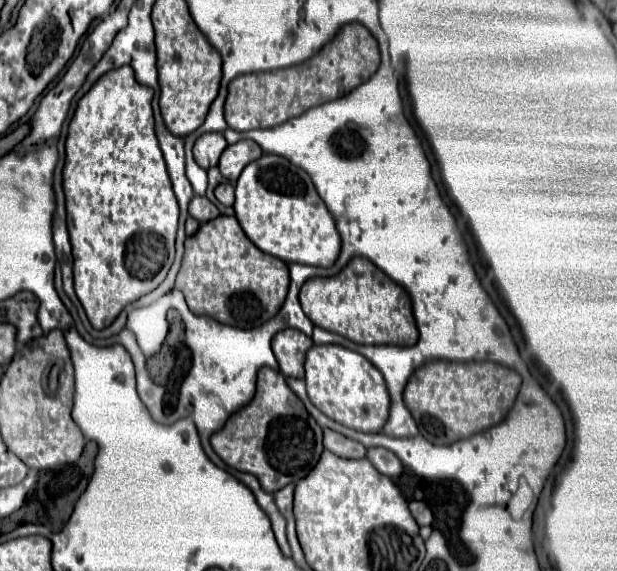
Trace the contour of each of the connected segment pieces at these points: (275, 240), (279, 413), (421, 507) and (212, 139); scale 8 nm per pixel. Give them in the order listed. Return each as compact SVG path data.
M263 155L249 163L235 185L233 209L245 235L263 253L279 257L285 263L331 267L339 257L341 235L335 217L321 201L311 177L285 157Z
M263 367L253 401L231 415L225 427L211 437L211 445L229 467L255 475L265 491L275 493L289 483L301 481L317 465L323 453L323 429L315 419L309 419L305 405L289 389L285 377Z
M411 501L409 509L411 509L411 513L413 513L413 517L415 517L415 521L419 525L431 525L433 513L431 513L431 509L423 501Z
M205 133L197 139L195 147L193 147L193 155L195 161L203 167L215 167L219 163L219 157L223 153L223 149L227 147L227 141L223 137L223 133Z

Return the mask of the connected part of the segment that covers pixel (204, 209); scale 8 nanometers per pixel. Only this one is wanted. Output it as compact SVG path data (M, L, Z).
M195 195L189 203L189 215L195 217L199 223L205 223L205 221L211 221L211 219L219 217L219 209L207 197Z

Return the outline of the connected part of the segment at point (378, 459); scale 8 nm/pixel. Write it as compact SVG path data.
M371 447L367 449L367 459L387 477L399 477L403 473L403 463L389 449Z

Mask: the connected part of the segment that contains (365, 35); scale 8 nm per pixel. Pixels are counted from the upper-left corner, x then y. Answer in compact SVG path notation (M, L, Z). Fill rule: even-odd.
M349 23L341 27L333 41L329 41L317 55L301 65L239 75L229 83L229 95L225 101L225 119L231 129L249 131L277 127L287 119L293 119L315 105L339 99L365 83L379 67L377 39L361 25Z

